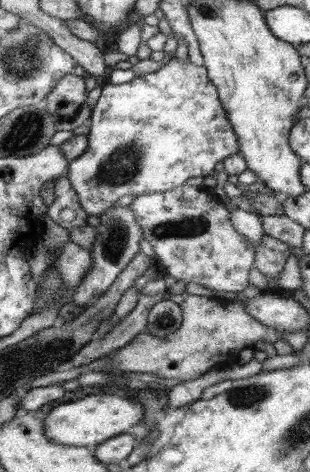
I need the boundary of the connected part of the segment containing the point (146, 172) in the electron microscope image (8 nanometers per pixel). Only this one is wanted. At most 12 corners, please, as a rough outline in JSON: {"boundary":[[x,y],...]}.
{"boundary":[[206,67],[102,85],[66,175],[88,215],[239,152]]}

